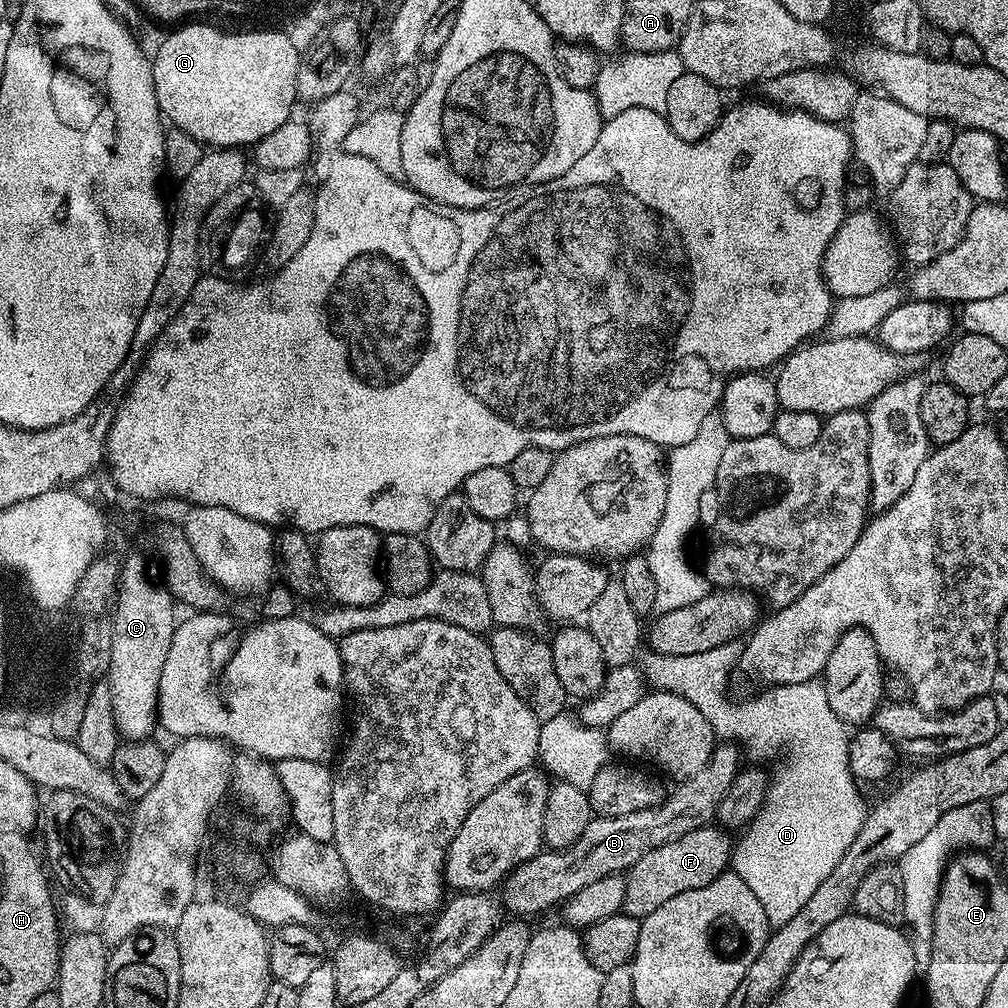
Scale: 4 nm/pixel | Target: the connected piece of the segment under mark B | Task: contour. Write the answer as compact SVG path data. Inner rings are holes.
M717 743L710 754L710 762L706 762L698 774L683 777L677 783L680 785L669 796L667 793L659 804L630 814L593 818L586 830L582 830L578 842L569 848L537 852L534 858L509 872L503 881L505 909L516 918L536 916L555 904L556 907L563 905L564 901L576 896L582 886L590 886L590 882L598 882L598 878L627 873L642 854L650 854L650 850L666 846L666 842L682 838L682 834L690 834L690 830L709 827L715 821L718 802L722 802L726 790L730 790L730 782L734 782L742 768L740 760L742 753L737 745Z

